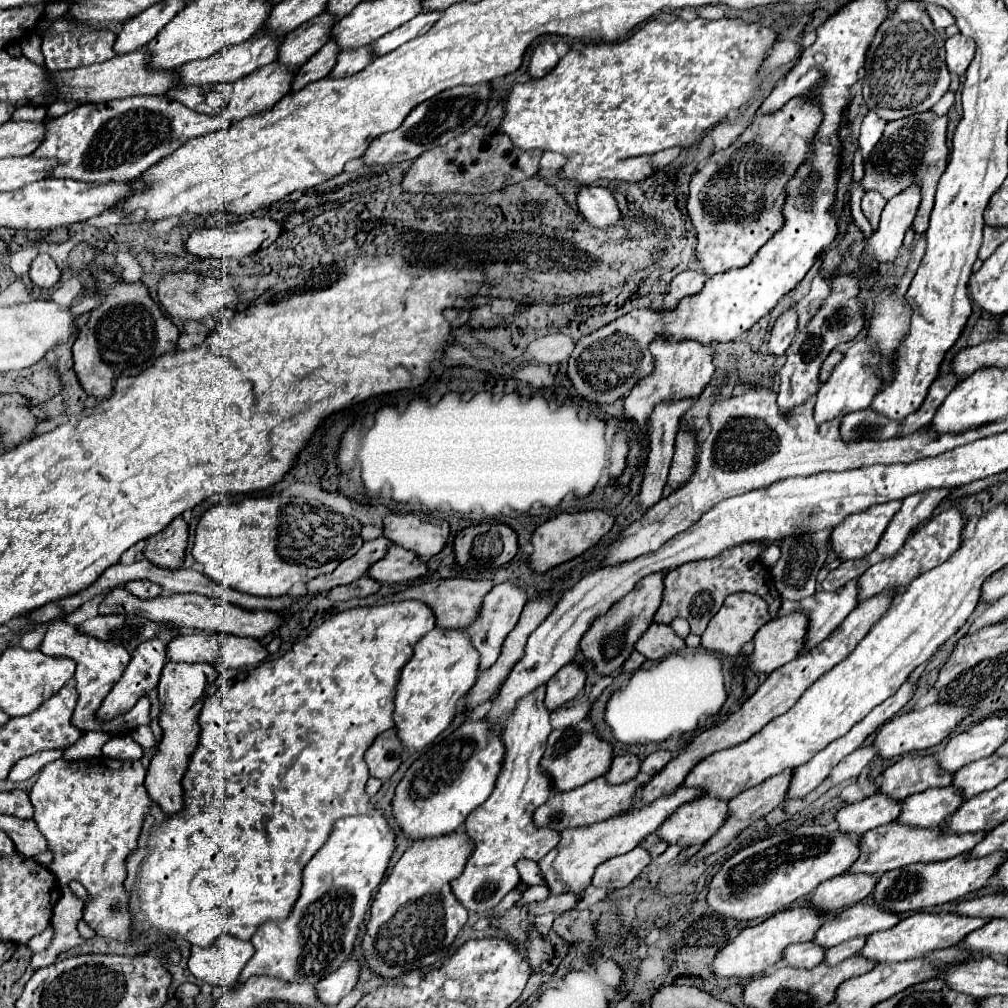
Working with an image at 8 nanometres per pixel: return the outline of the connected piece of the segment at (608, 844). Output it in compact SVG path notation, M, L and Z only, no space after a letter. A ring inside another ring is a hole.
M679 785L675 789L675 793L659 797L657 801L653 801L653 803L641 807L641 809L631 809L623 815L609 817L609 819L593 823L593 825L585 825L585 827L577 827L577 829L565 829L561 833L559 845L553 851L549 851L539 863L541 873L543 873L543 877L549 885L549 891L553 895L581 893L583 889L589 887L597 865L601 865L603 861L607 861L611 857L629 853L647 835L655 833L665 823L665 819L669 819L673 815L673 811L677 811L677 807L681 807L681 805L693 801L693 799L699 799L703 795L705 795L703 789L689 789L685 785Z

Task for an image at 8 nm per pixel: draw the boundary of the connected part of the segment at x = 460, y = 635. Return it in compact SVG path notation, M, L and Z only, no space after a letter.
M433 629L417 645L413 657L401 671L395 695L393 723L399 741L407 755L425 749L435 737L445 731L463 707L467 693L477 681L479 653L473 649L469 635L463 629Z

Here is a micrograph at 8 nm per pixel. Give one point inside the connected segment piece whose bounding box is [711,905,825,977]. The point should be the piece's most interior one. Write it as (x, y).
(758, 948)

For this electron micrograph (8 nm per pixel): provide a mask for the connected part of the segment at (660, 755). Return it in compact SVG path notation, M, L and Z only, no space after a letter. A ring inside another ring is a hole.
M655 751L641 763L641 771L647 775L657 775L669 761L671 761L671 751Z

